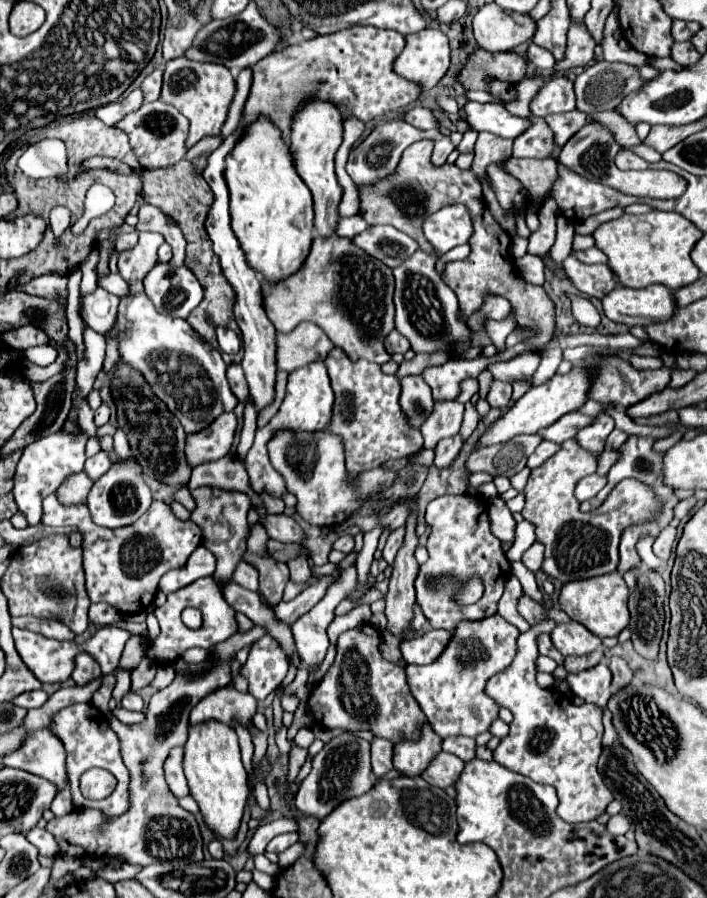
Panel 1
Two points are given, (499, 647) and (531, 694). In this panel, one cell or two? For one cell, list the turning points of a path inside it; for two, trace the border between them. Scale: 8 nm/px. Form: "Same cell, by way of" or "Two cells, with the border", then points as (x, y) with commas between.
Two cells, with the border (489, 681), (496, 673), (502, 672), (504, 669), (507, 669), (507, 666), (511, 665), (517, 653), (516, 641), (518, 641), (520, 633)

